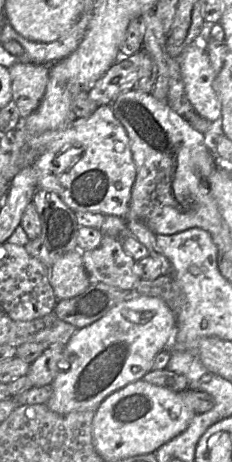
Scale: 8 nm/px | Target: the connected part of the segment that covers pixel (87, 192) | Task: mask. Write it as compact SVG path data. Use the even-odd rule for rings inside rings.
M110 105L99 106L86 118L38 137L42 148L34 168L38 189L56 193L73 212L101 213L126 219L136 179L130 141Z

